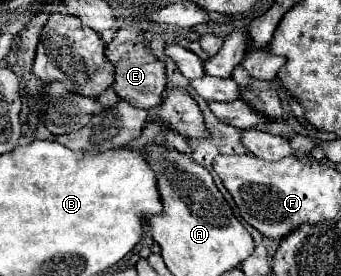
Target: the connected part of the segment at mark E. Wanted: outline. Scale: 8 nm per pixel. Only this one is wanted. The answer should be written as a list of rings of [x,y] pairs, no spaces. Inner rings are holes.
[[[135,18],[135,26],[129,24],[129,26],[119,28],[113,42],[107,46],[107,58],[115,64],[115,82],[113,82],[115,92],[129,104],[151,110],[151,108],[159,106],[163,100],[167,74],[165,74],[165,64],[151,54],[149,46],[143,44],[143,38],[141,38],[143,34],[145,32],[141,28],[139,18]]]

